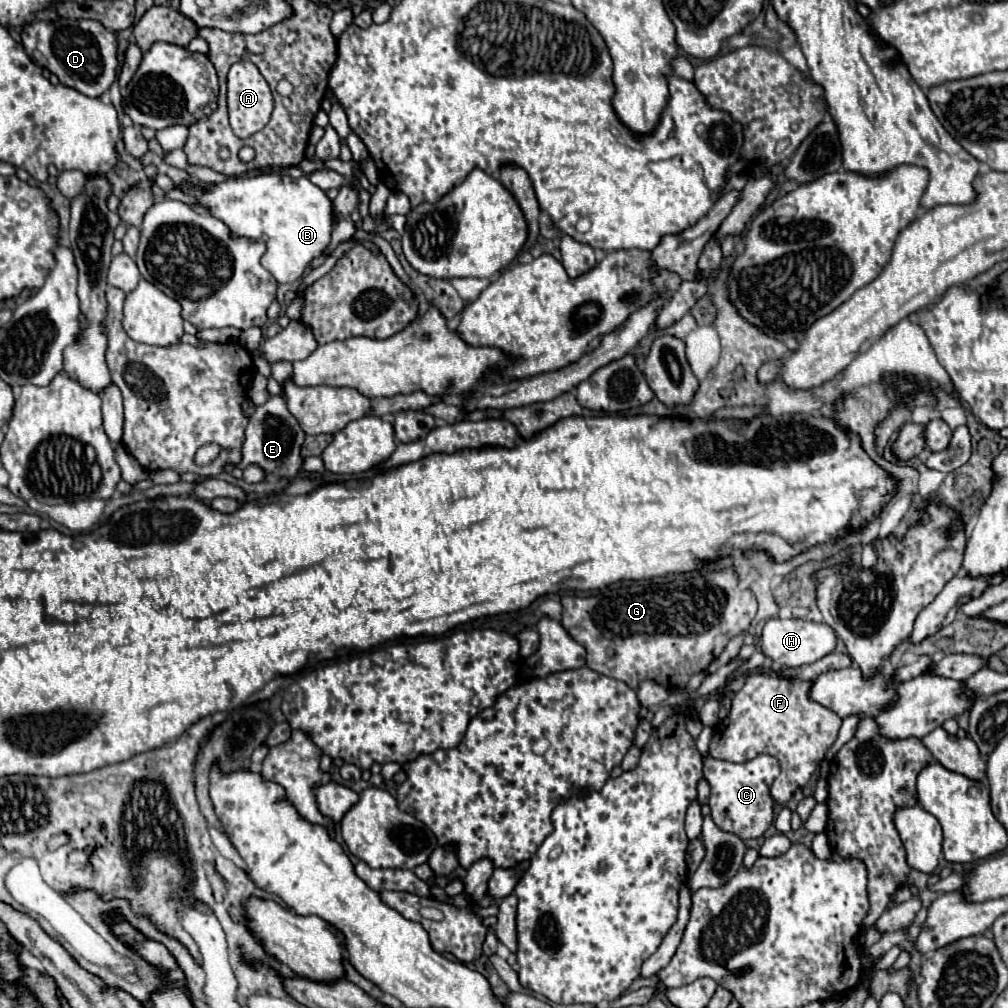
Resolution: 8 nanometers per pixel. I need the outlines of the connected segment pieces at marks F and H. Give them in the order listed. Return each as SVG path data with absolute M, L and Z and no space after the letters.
M750 675L746 685L732 697L728 717L714 727L708 755L730 763L744 763L760 753L776 757L782 771L772 783L770 793L776 803L788 803L792 793L810 781L842 725L842 719L834 711L810 699L810 687L810 681Z
M770 619L762 629L762 653L780 667L800 667L822 659L836 647L836 633L826 623L806 619Z

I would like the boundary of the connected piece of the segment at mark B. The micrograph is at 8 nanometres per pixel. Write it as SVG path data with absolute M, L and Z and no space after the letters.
M260 175L260 177L250 177L250 179L230 179L224 183L216 183L208 189L200 187L190 187L190 185L180 185L182 191L196 195L204 205L210 207L210 213L218 219L222 219L234 235L242 235L248 239L258 239L266 243L266 255L262 257L262 267L268 269L278 283L292 283L304 275L304 269L310 265L312 259L320 257L322 251L330 243L330 233L336 223L334 215L334 205L332 199L316 187L308 177L292 179L288 175Z

